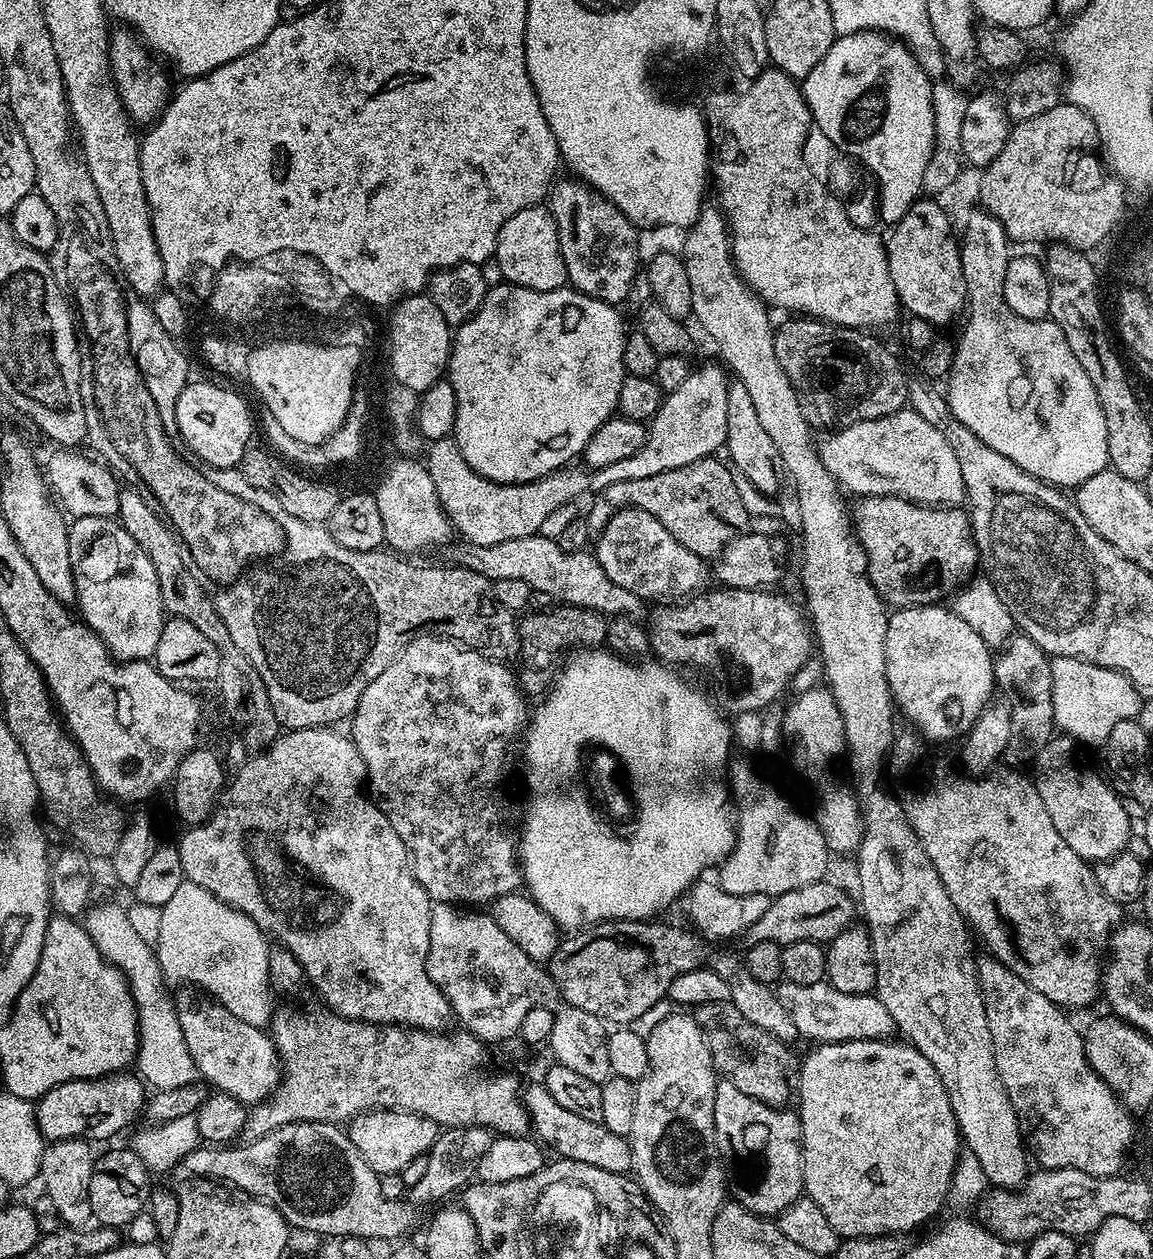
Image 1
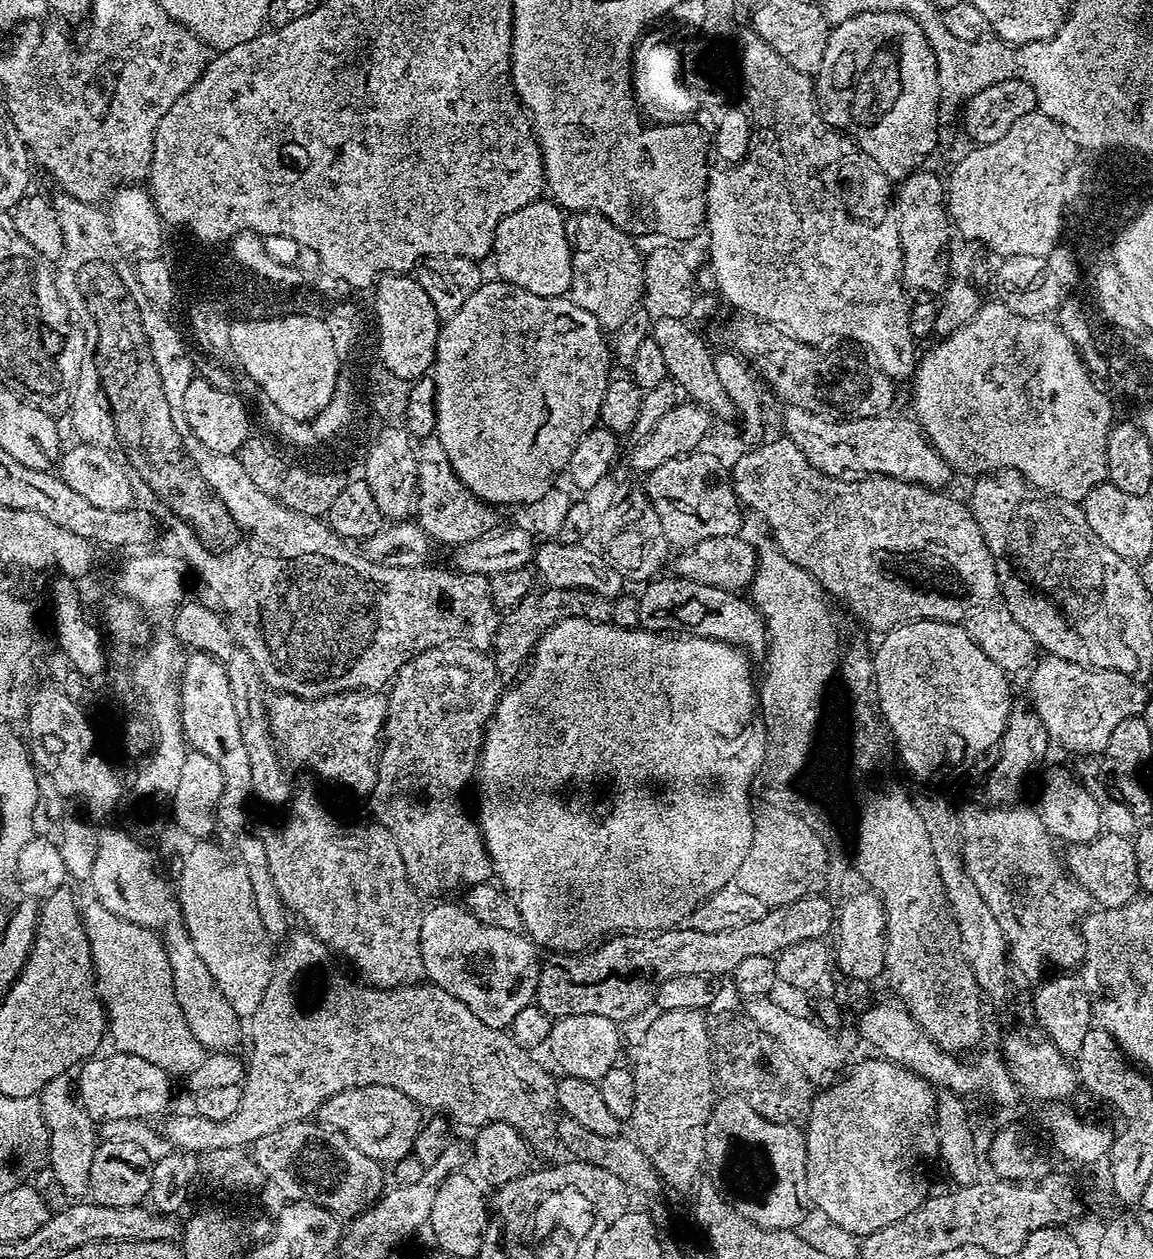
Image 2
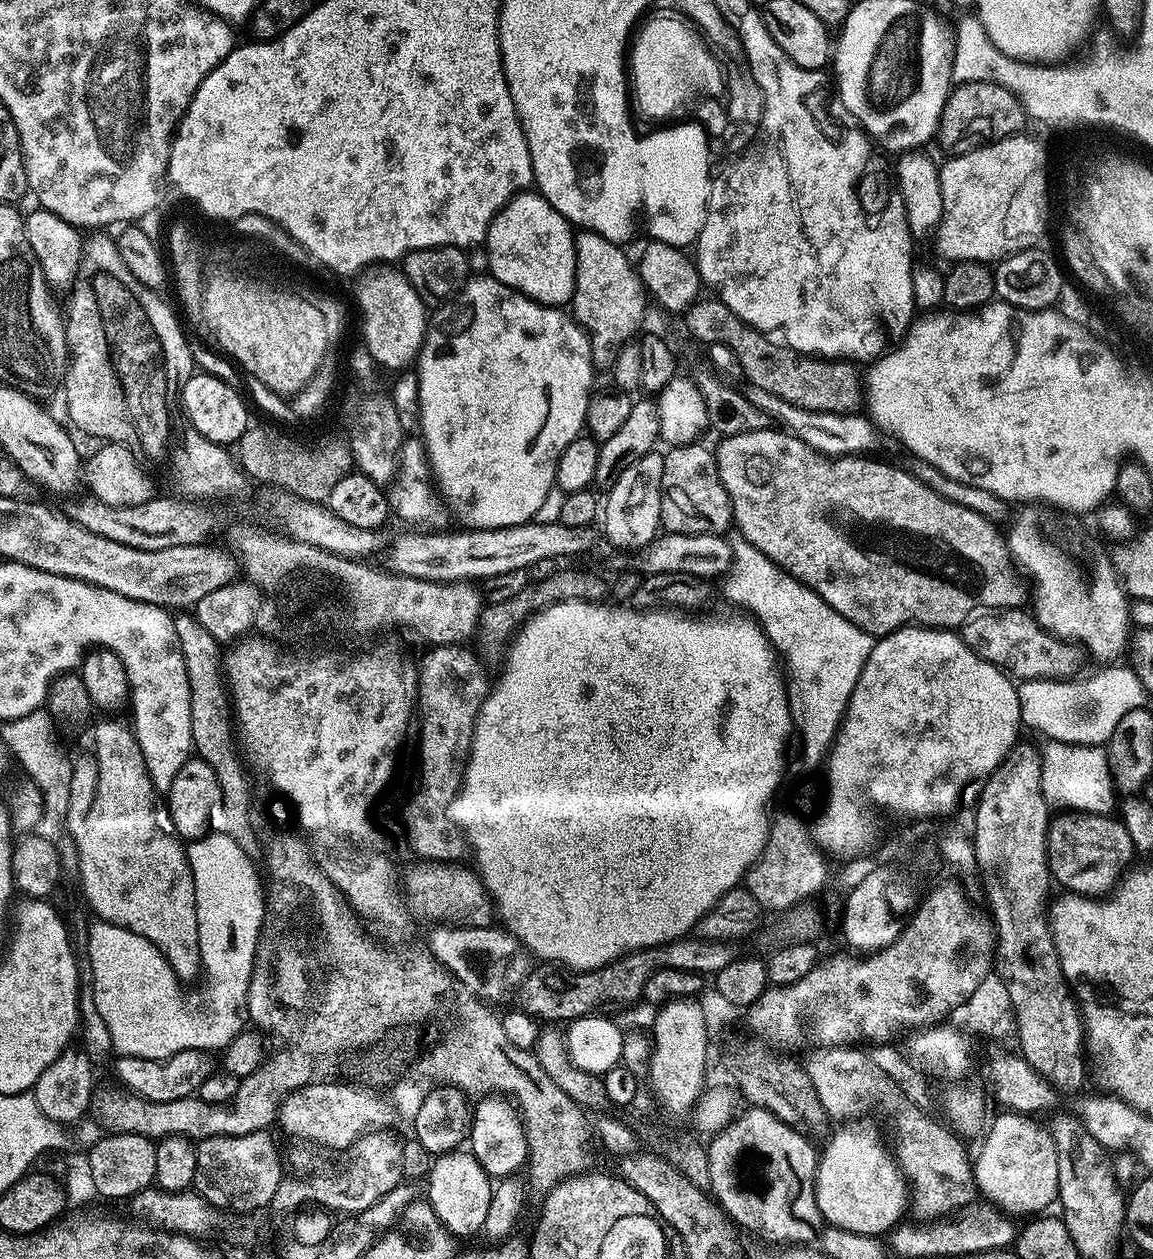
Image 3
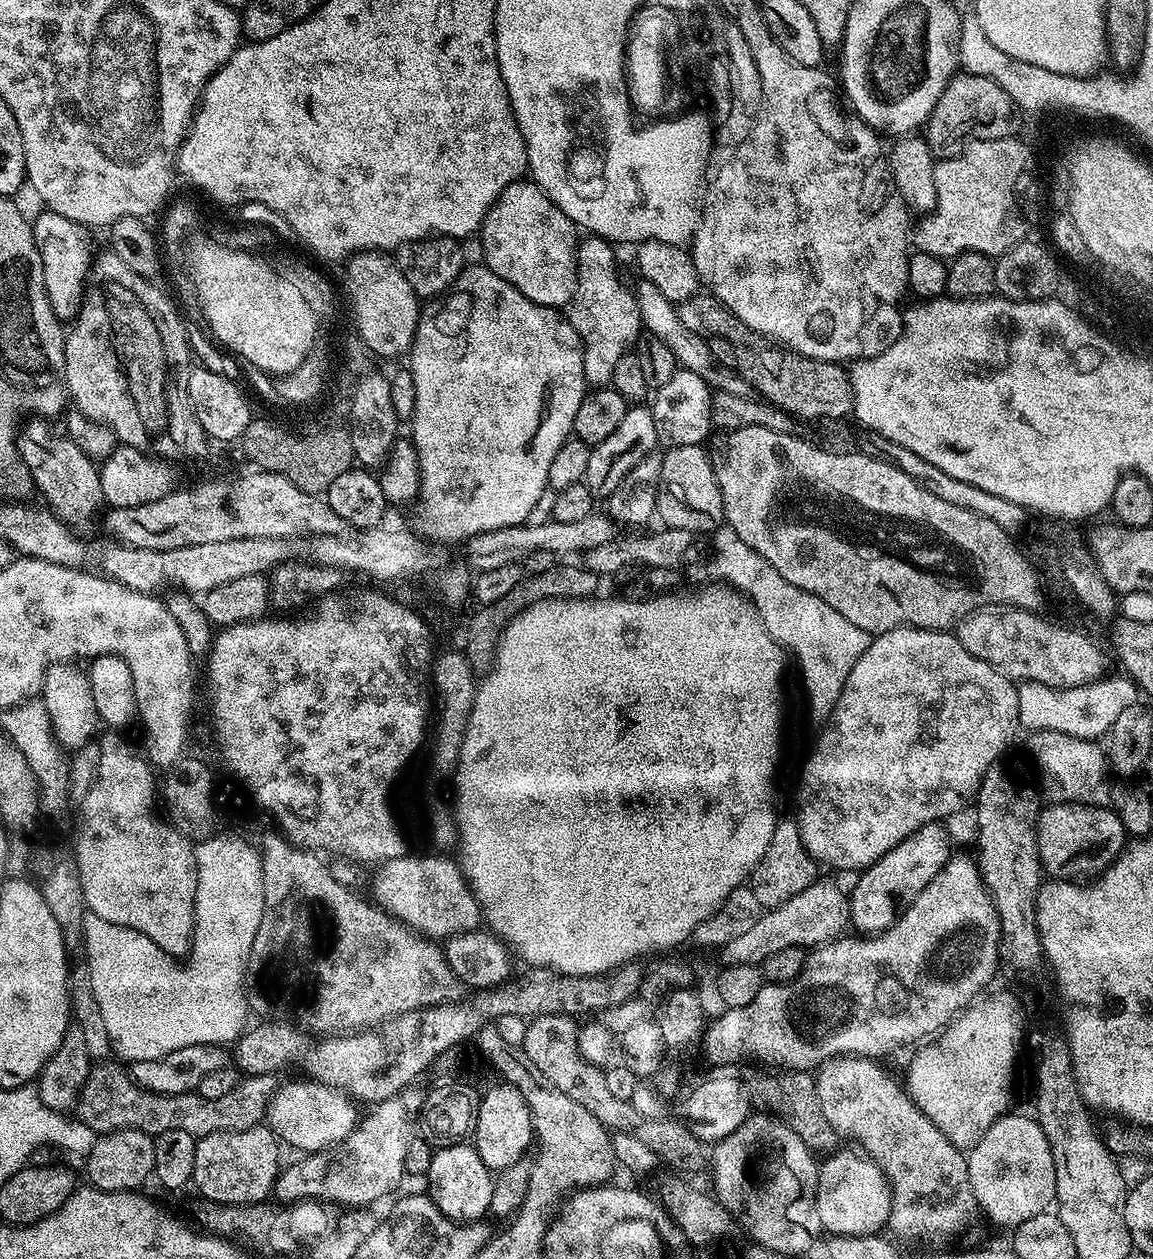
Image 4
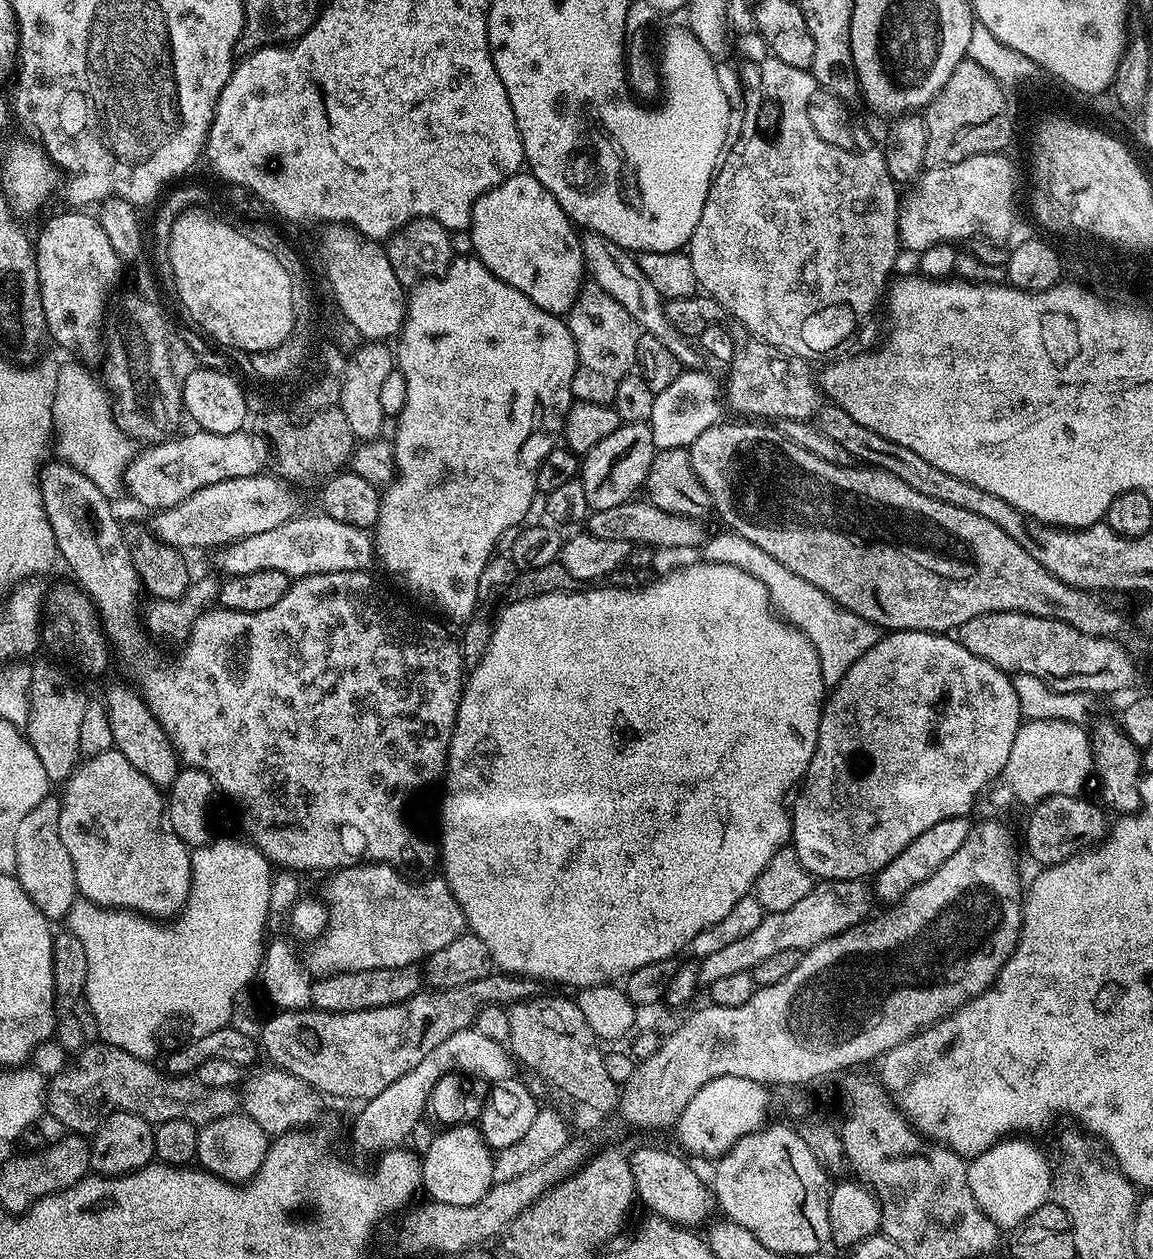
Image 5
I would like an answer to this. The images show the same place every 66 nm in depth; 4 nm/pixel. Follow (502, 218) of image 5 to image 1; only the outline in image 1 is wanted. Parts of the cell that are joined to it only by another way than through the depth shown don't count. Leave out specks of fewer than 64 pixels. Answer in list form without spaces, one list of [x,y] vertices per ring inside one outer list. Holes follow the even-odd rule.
[[[544,206],[518,210],[518,214],[514,214],[506,226],[502,226],[496,243],[495,258],[507,283],[526,286],[535,292],[565,287],[568,279],[568,271],[560,253],[556,217]]]

